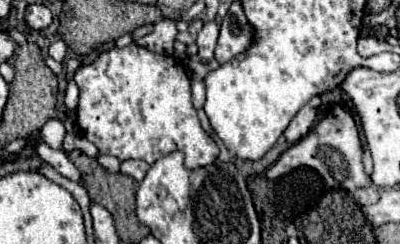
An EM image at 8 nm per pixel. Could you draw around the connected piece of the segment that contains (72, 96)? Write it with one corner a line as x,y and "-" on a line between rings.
70,80
70,82
68,82
64,102
66,102
66,106
68,106
70,110
74,110
74,108
76,108
76,102
78,102
78,86
76,86
76,82
74,82
74,80

